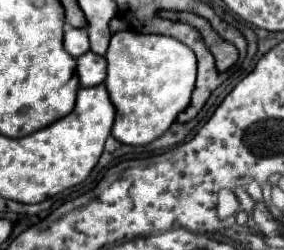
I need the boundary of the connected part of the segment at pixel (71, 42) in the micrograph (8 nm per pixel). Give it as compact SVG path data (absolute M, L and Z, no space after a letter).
M67 27L67 29L65 29L63 45L65 45L65 49L67 49L73 57L79 57L79 55L87 53L87 51L89 51L89 37L87 37L87 29Z

